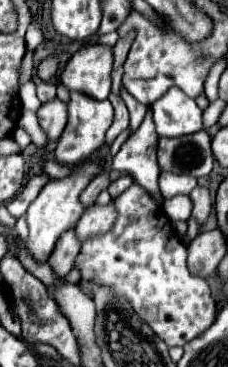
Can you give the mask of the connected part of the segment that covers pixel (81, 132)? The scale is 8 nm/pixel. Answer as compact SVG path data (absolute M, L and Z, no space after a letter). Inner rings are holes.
M71 92L69 122L67 122L65 132L55 150L57 162L75 166L75 164L91 158L105 144L105 132L111 126L111 122L113 122L113 108L111 108L109 100L95 100L91 96L85 96L83 92Z

